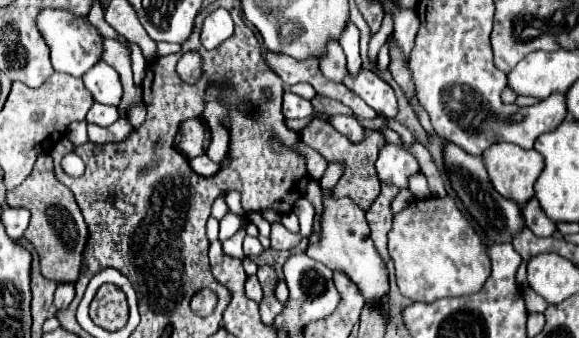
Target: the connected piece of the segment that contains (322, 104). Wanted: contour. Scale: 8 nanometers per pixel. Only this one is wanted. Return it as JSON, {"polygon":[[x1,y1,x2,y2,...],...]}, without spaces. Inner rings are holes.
{"polygon":[[312,99,312,105,314,105,314,115,322,115,322,113,328,113,328,115,334,115,334,113,342,113,342,115,354,116,351,109,334,99]]}

